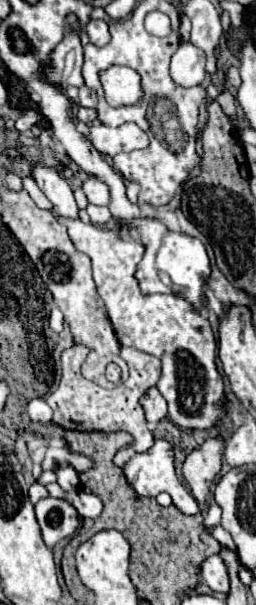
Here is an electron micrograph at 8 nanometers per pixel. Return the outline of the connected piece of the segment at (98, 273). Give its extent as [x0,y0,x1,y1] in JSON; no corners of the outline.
[23,175,223,429]

